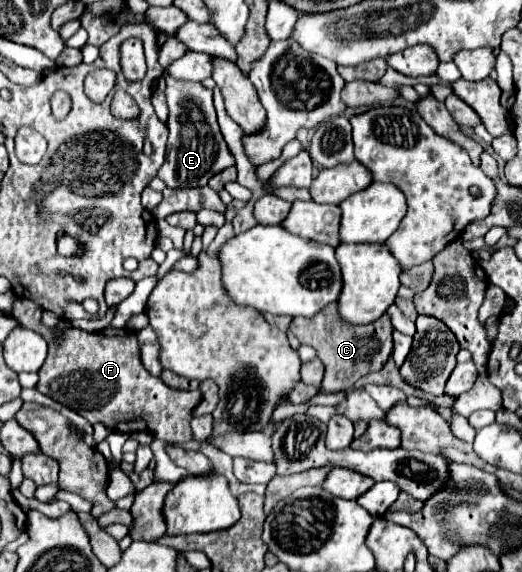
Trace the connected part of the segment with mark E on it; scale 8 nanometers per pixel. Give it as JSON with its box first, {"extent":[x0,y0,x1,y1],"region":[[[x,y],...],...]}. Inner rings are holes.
{"extent":[157,75,233,189],"region":[[[165,75],[165,79],[167,79],[165,93],[169,105],[169,121],[167,121],[169,141],[165,151],[165,165],[159,169],[157,177],[161,177],[171,189],[203,187],[215,173],[233,165],[233,155],[229,153],[217,125],[213,93],[211,89],[205,89],[201,83],[177,81],[169,75]]]}

